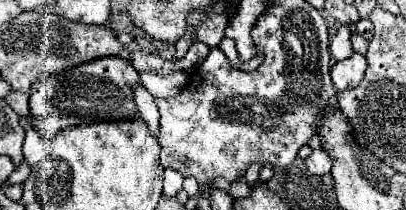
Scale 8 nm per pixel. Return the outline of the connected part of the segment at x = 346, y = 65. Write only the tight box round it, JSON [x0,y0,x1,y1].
[331,53,367,91]

